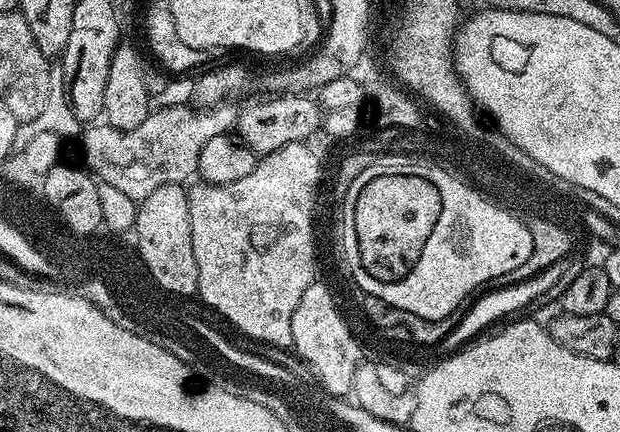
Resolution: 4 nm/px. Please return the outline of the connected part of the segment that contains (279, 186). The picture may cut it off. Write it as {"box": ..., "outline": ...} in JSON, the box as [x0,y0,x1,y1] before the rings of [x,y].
{"box":[188,142,324,349],"outline":[[[309,142],[284,145],[276,153],[261,156],[252,173],[240,181],[220,187],[198,181],[188,191],[200,299],[248,338],[283,349],[293,344],[292,313],[296,313],[304,289],[316,282],[316,267],[311,262],[310,201],[314,181],[324,177],[324,169],[310,146]]]}

